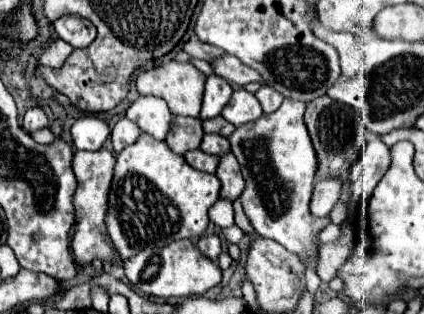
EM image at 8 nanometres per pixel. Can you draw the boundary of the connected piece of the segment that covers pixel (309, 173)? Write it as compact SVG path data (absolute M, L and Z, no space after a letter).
M283 99L275 113L261 115L257 121L237 127L229 141L247 183L241 195L245 215L261 237L275 239L305 263L307 291L315 293L321 279L313 267L307 267L307 261L315 259L317 235L329 223L329 219L313 217L309 211L313 181L317 175L317 155L303 123L303 113L303 101Z

